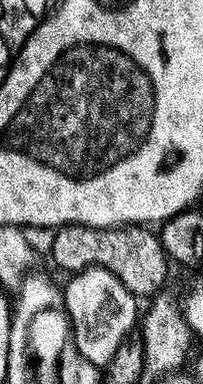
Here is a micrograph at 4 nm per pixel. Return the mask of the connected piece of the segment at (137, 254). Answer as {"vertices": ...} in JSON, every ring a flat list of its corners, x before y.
{"vertices":[[66,224,51,236,52,260,67,274,83,272,85,268,105,268,137,298,155,297,168,280,168,254,151,227,125,224,119,228,91,228,85,224]]}

